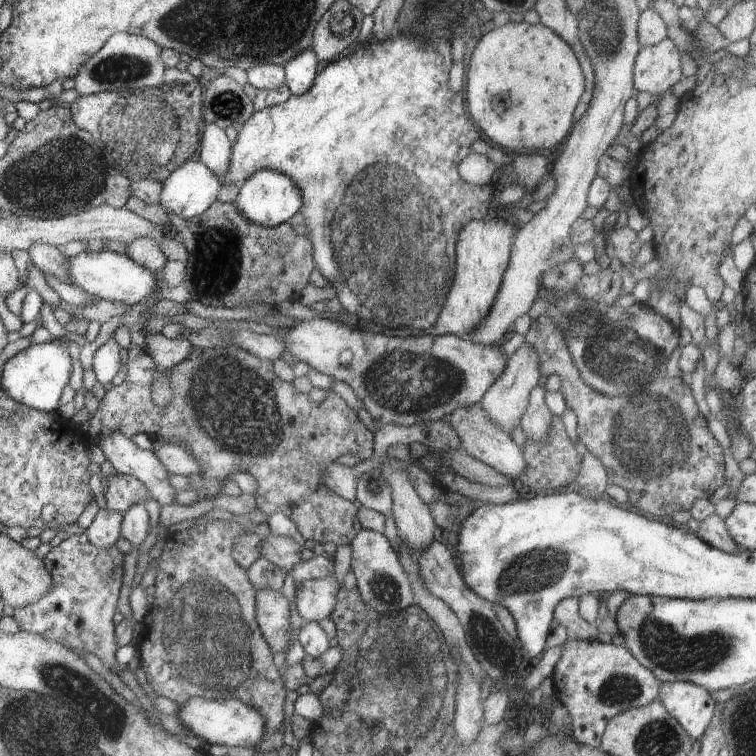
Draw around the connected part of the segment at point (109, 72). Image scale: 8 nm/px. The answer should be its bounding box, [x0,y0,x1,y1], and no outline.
[74,33,165,95]

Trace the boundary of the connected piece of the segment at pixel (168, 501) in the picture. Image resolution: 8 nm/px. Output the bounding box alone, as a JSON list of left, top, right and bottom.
[97,430,175,506]

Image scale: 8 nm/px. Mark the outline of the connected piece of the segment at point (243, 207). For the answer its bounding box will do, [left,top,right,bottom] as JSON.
[234,169,302,227]

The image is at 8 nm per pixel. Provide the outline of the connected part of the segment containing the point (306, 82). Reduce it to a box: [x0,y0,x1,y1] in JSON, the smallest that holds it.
[283,49,318,95]

